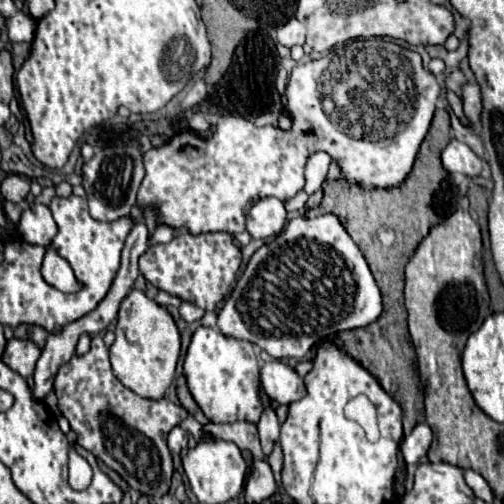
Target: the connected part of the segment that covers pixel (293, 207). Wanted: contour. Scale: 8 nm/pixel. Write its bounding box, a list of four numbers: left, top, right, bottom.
[285,190,307,212]

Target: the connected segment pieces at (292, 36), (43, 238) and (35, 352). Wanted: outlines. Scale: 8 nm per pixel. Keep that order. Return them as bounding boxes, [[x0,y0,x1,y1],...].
[[277,18,305,48],[17,202,57,246],[1,338,41,378]]

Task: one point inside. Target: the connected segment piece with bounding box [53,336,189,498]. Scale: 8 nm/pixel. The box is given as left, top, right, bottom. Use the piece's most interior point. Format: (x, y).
(128, 432)

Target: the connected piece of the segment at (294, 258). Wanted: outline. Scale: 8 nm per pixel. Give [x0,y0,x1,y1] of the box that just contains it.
[217,214,381,358]

